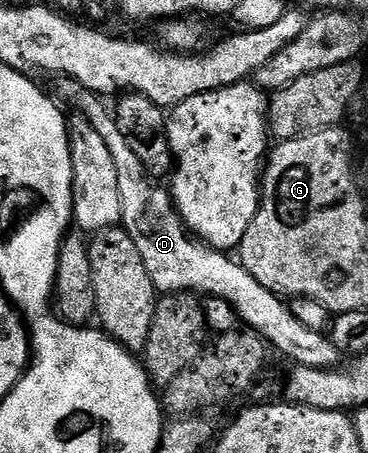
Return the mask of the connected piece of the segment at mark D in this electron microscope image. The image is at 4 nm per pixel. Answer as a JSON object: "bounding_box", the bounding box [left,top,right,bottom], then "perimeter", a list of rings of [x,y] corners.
{"bounding_box":[57,76,344,368],"perimeter":[[[70,76],[57,77],[59,101],[67,100],[104,138],[108,151],[112,153],[112,162],[116,162],[116,182],[120,186],[120,206],[122,207],[121,227],[136,242],[136,250],[140,250],[140,258],[144,258],[144,266],[148,269],[148,278],[152,278],[155,289],[159,293],[193,292],[203,297],[215,296],[224,298],[236,310],[239,321],[249,331],[257,332],[266,339],[267,345],[278,352],[283,352],[295,365],[303,368],[336,368],[343,363],[344,353],[332,346],[329,335],[308,330],[300,318],[288,307],[283,297],[272,290],[260,286],[248,270],[240,262],[235,262],[227,253],[203,244],[195,238],[182,220],[178,209],[174,207],[174,197],[169,191],[161,188],[144,170],[144,164],[136,153],[128,146],[124,134],[120,134],[120,126],[116,126],[111,105],[103,97],[92,90],[80,86]]]}

